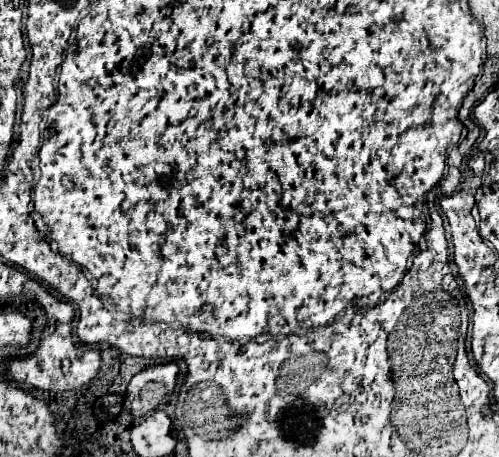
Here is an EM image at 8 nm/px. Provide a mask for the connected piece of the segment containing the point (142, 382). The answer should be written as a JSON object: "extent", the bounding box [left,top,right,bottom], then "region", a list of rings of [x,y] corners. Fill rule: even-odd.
{"extent":[124,363,180,419],"region":[[[176,363],[146,367],[132,377],[124,395],[124,409],[128,409],[136,419],[152,413],[166,395],[174,393],[178,373],[180,369]]]}

